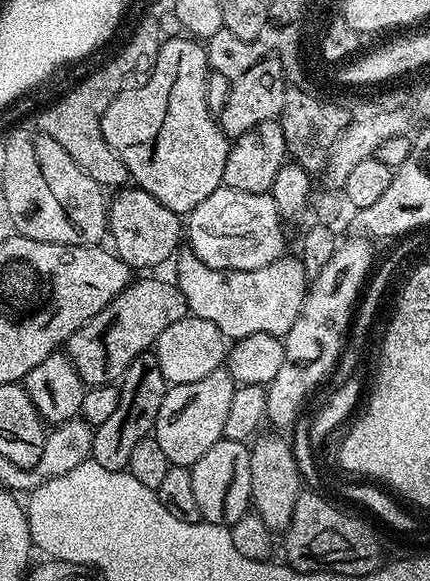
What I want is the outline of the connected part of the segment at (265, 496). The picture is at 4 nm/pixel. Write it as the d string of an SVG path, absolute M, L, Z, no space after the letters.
M274 433L269 434L259 434L250 447L252 461L250 502L253 514L258 515L260 521L264 521L264 525L268 525L271 533L282 533L292 521L292 509L296 505L296 497L302 495L304 484L291 447L291 440Z

